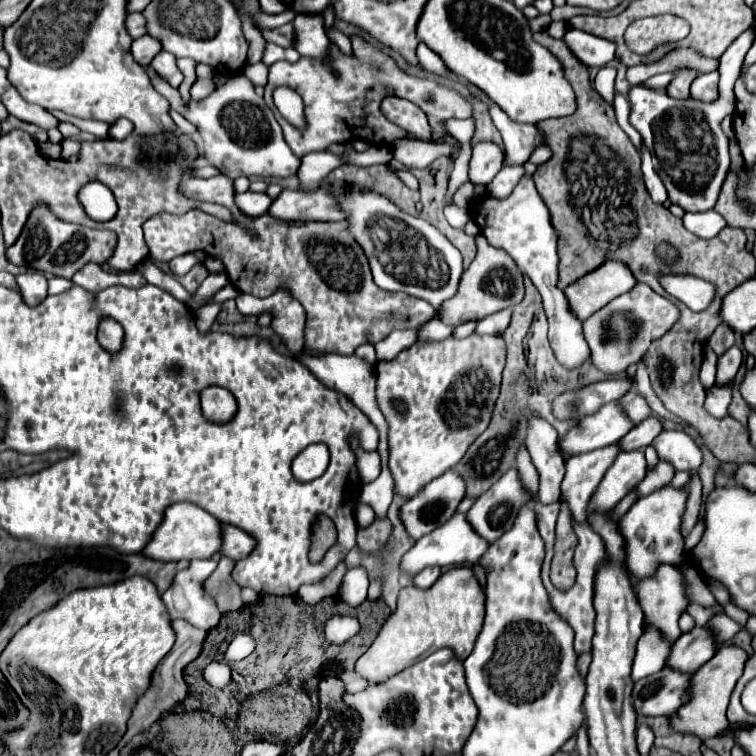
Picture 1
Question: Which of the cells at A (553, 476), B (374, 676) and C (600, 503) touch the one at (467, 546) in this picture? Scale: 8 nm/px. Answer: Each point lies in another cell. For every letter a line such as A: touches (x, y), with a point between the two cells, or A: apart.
A: apart
B: touches (452, 565)
C: apart

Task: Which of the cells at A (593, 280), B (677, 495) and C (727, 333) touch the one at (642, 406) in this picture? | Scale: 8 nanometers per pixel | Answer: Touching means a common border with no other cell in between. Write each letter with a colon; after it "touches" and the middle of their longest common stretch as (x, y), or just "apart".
A: apart
B: apart
C: apart

